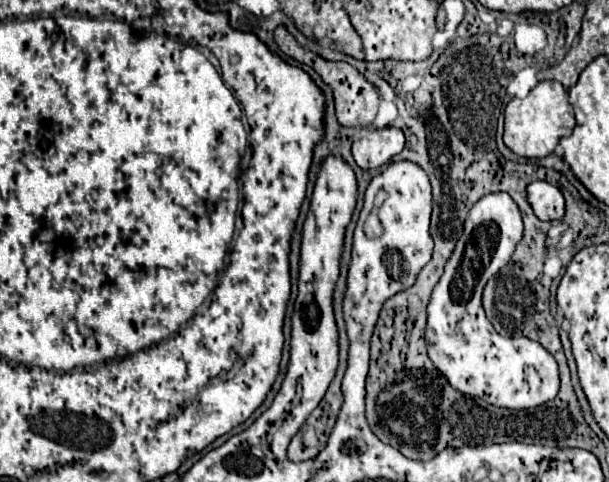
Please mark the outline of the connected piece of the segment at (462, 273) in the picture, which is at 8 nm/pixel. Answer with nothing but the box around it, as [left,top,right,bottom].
[425,192,560,410]

